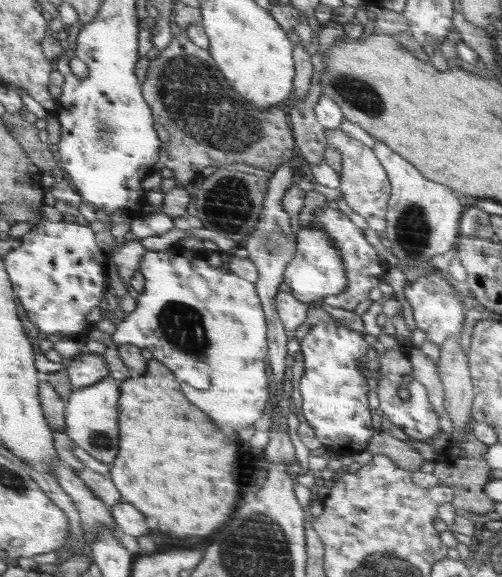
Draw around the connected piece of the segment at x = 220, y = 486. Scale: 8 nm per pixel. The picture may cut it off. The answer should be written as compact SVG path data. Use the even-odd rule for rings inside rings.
M155 357L150 359L147 373L134 373L123 382L121 457L110 475L127 501L161 519L161 531L169 531L173 537L213 537L217 529L229 525L237 505L248 498L241 497L241 481L233 473L241 445L221 441L221 429L213 427L213 421L183 397L179 385L173 371ZM161 399L169 401L169 413L177 407L187 421L161 421Z

